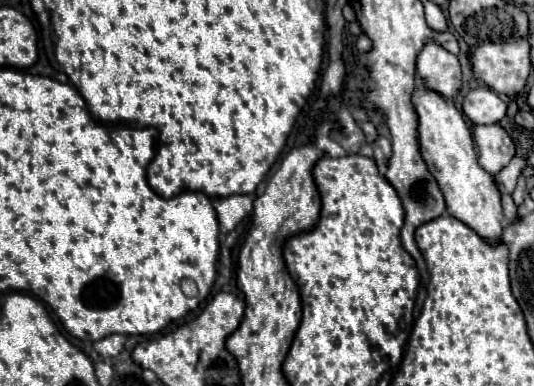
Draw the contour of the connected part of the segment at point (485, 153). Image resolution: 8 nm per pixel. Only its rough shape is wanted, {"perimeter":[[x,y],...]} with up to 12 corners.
{"perimeter":[[501,124],[477,126],[479,166],[497,174],[515,156]]}

